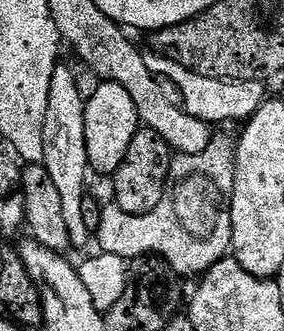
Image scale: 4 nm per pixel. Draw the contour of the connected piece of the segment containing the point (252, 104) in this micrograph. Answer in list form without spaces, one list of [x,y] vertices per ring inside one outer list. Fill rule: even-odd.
[[[150,53],[146,57],[145,63],[149,71],[157,75],[158,79],[164,80],[166,83],[174,82],[181,89],[182,99],[180,98],[180,101],[188,114],[210,124],[218,124],[217,122],[244,123],[267,100],[266,83],[261,80],[256,82],[225,82],[221,78],[199,76],[195,72],[175,64],[170,58],[163,58],[160,54],[154,53]]]

